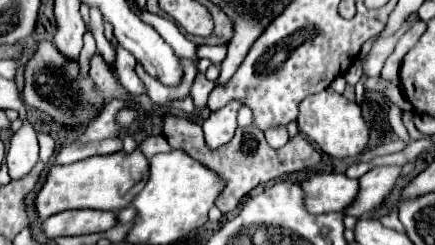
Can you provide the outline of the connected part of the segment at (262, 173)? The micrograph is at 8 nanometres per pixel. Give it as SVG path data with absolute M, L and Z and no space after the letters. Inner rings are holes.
M237 128L233 142L229 142L223 150L211 152L211 156L193 156L193 158L199 158L199 162L203 162L211 172L215 172L219 178L225 180L225 188L221 190L219 198L215 200L215 206L223 214L229 214L237 208L239 200L247 192L251 192L255 186L265 184L275 178L281 178L281 176L287 176L287 174L293 174L293 172L299 172L299 170L313 168L315 164L319 164L321 154L315 150L315 146L303 134L297 134L283 148L273 150L267 144L267 140L259 128L245 128L245 130Z

